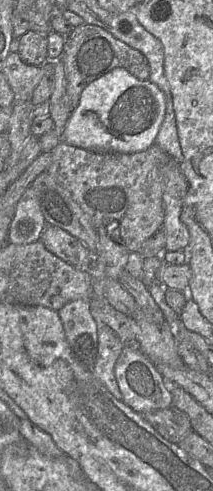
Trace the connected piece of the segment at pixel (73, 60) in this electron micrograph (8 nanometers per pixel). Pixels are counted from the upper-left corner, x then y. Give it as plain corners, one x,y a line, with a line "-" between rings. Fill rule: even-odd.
83,23
73,27
65,37
61,60
66,76
66,96
70,111
79,104
86,86
114,68
122,67
140,80
149,80
150,67
147,58
138,50
116,39
103,28

